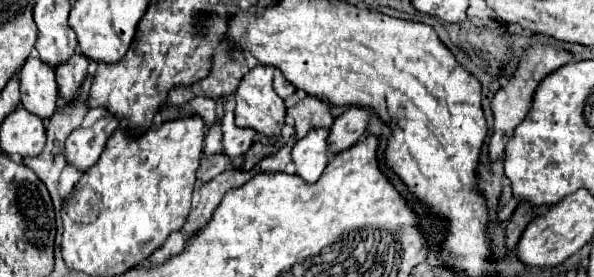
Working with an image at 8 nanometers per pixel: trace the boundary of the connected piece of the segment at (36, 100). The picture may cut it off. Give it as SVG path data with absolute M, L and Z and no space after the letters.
M28 58L20 70L20 104L42 120L50 118L56 110L56 68L40 64L40 58Z

